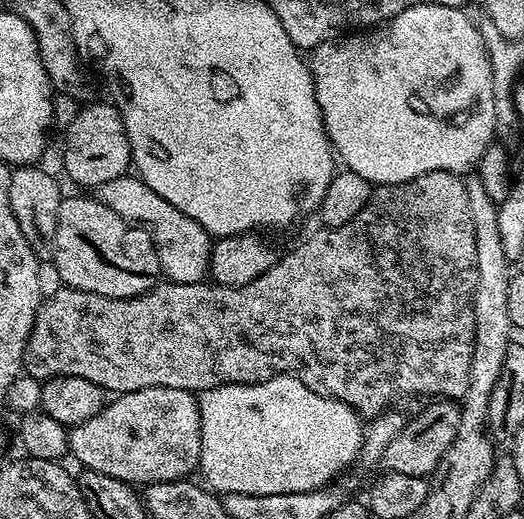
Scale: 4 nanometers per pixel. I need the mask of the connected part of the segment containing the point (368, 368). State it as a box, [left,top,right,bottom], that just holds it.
[23,171,477,421]

